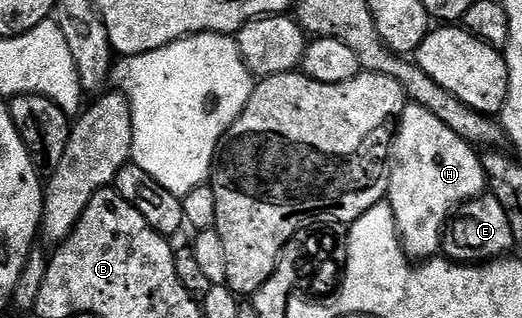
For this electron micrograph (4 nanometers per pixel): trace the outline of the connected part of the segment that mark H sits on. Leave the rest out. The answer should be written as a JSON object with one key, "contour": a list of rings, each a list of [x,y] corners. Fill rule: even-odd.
{"contour":[[[407,104],[394,134],[390,182],[385,196],[392,207],[398,238],[402,240],[406,256],[411,259],[433,258],[441,250],[442,231],[455,210],[473,197],[483,196],[487,189],[479,150],[460,139],[452,127],[444,127],[432,111]]]}

